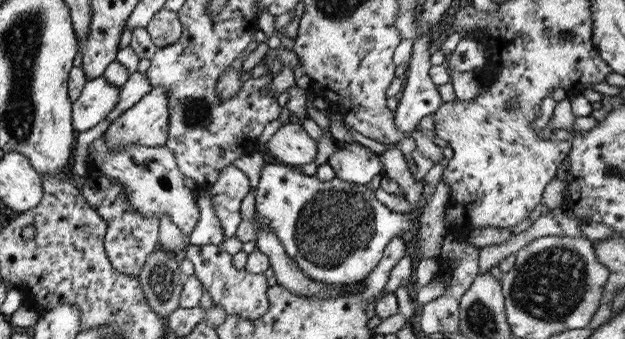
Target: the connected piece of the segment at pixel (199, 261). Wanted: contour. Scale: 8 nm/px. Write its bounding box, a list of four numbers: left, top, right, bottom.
[186,244,269,320]

